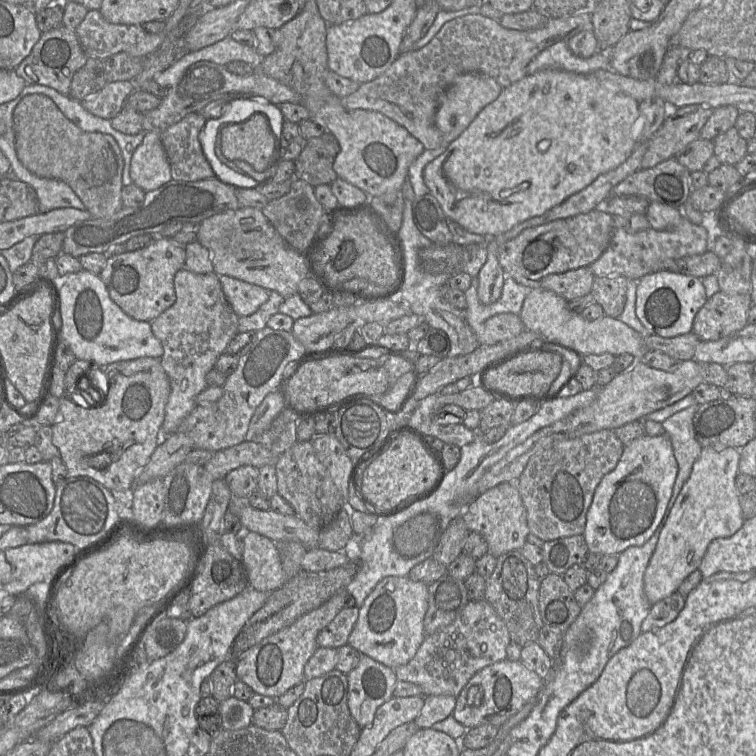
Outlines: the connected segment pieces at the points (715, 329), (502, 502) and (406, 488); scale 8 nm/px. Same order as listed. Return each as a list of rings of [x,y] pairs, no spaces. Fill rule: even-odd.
[[[719,291],[708,298],[697,312],[693,321],[692,332],[701,341],[717,341],[730,336],[748,325],[747,316],[752,305],[750,295],[729,295]]]
[[[503,482],[482,493],[462,515],[467,529],[484,537],[488,553],[499,557],[512,550],[520,550],[527,541],[529,527],[527,512],[515,482]]]
[[[414,434],[396,438],[389,448],[359,470],[362,494],[378,509],[392,509],[411,495],[430,488],[440,477],[442,468],[424,441]]]

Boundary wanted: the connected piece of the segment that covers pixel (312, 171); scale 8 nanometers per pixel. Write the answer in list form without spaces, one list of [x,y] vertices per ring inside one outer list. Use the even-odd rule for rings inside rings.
[[[328,131],[305,141],[300,155],[294,160],[294,178],[299,178],[313,187],[331,184],[338,178],[333,162],[339,152],[337,139]]]

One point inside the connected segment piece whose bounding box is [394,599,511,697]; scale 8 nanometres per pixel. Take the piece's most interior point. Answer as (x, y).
(447, 659)

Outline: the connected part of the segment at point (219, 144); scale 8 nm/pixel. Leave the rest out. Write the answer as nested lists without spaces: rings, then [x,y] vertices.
[[[257,112],[251,117],[245,123],[222,127],[216,138],[215,153],[219,160],[232,170],[254,179],[266,179],[269,176],[268,168],[276,154],[277,142],[267,118]]]

